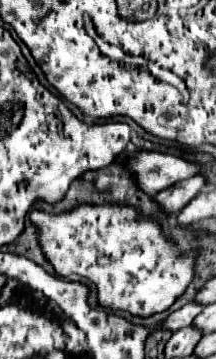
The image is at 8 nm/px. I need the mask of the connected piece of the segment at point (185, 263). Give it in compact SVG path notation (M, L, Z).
M81 204L63 214L43 214L39 210L31 212L31 222L39 228L39 242L45 258L53 264L53 268L61 276L79 274L91 280L99 290L99 302L103 306L111 306L113 310L127 310L133 316L151 316L167 310L177 296L185 292L189 282L193 280L193 264L199 252L191 252L181 256L179 248L169 242L159 224L139 220L135 208L111 204L111 206L87 206Z

